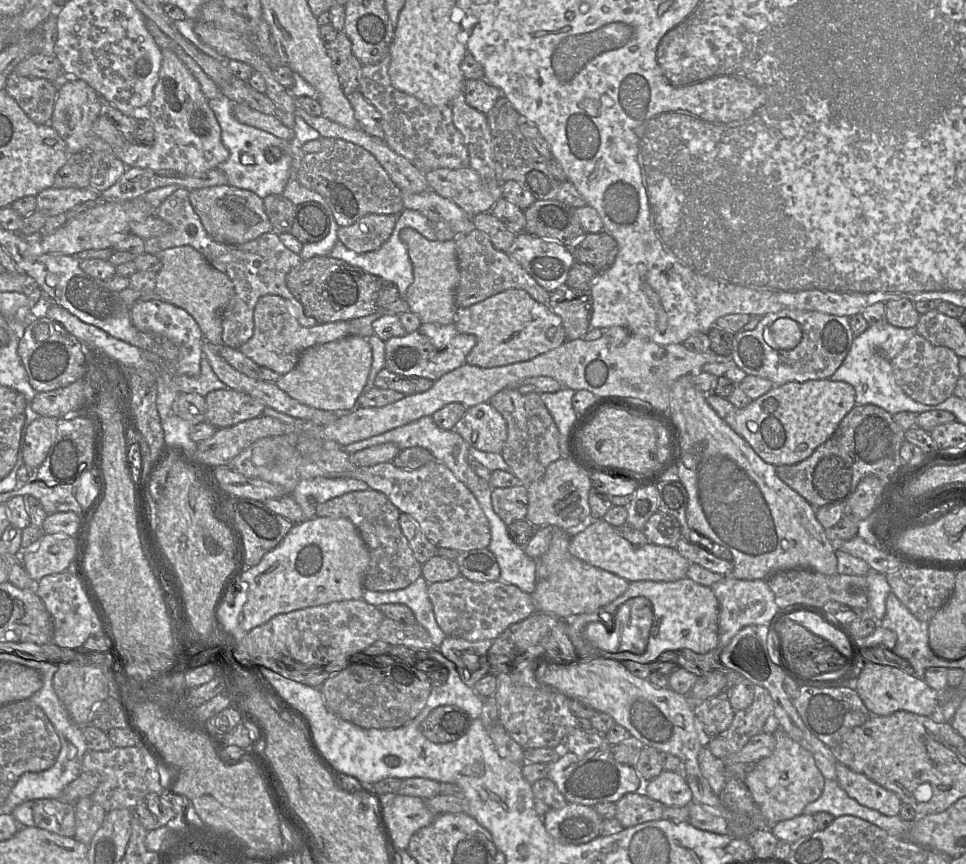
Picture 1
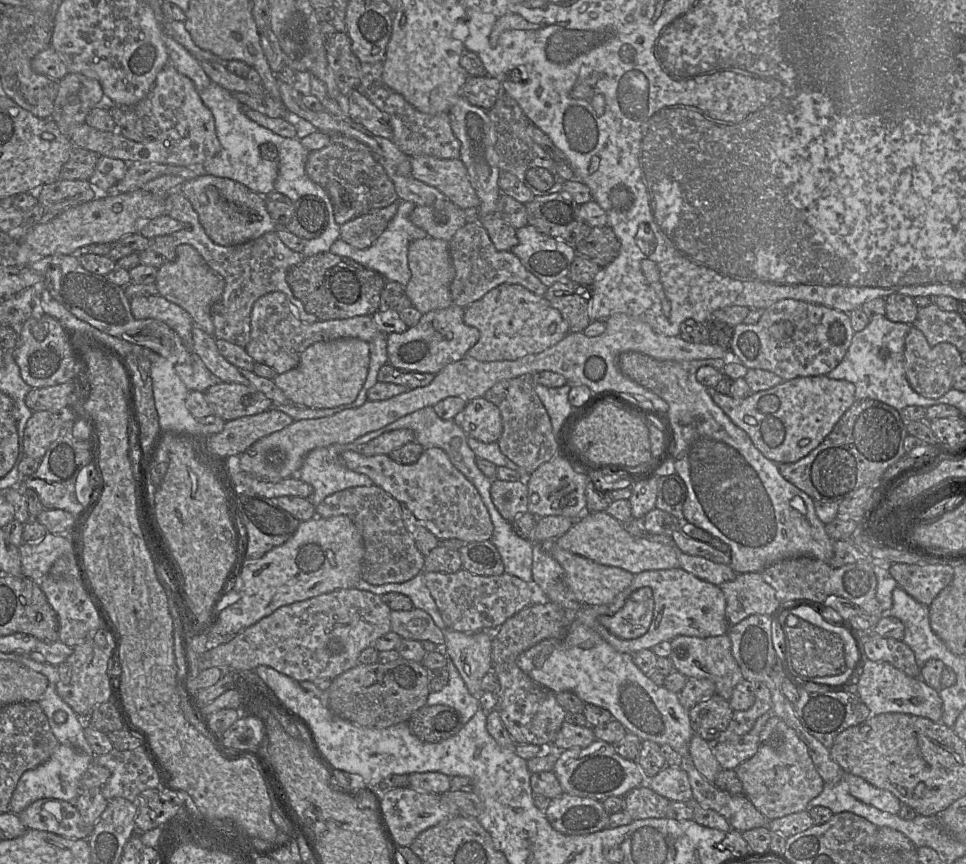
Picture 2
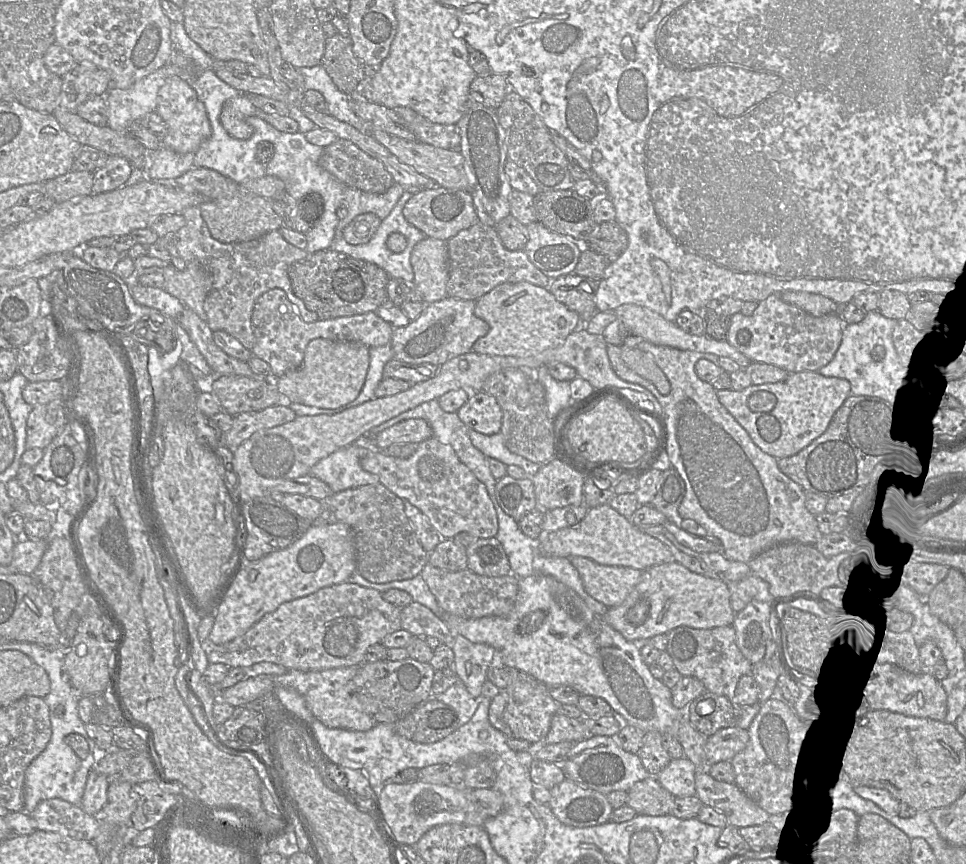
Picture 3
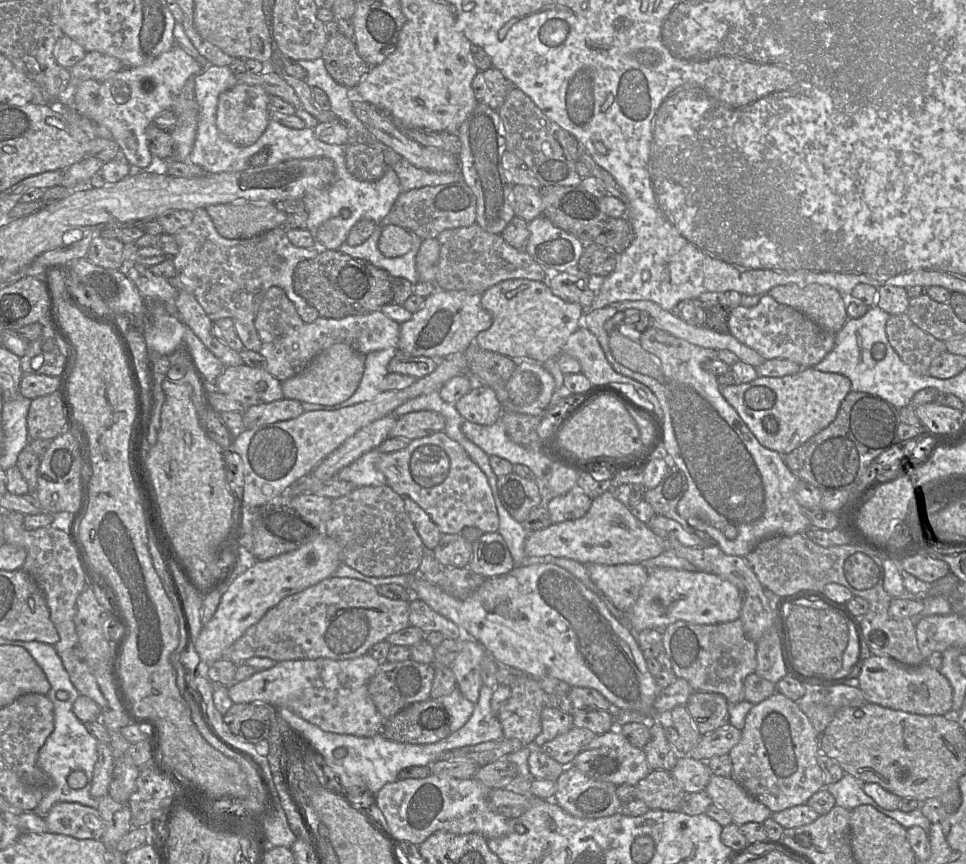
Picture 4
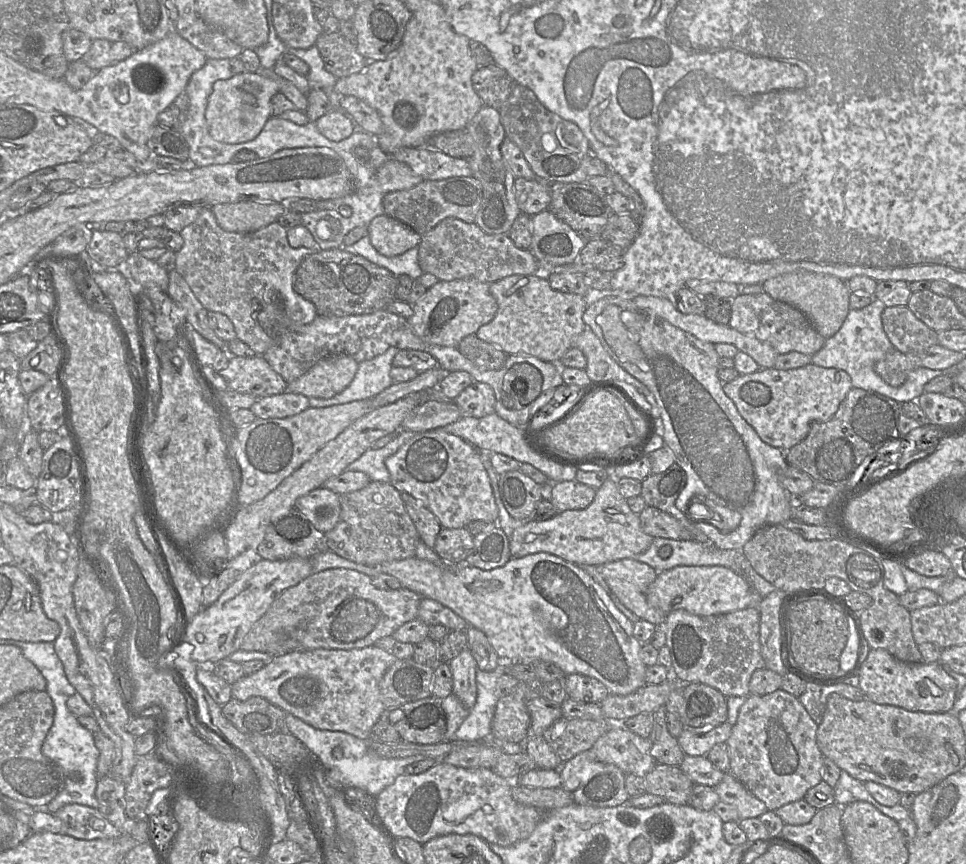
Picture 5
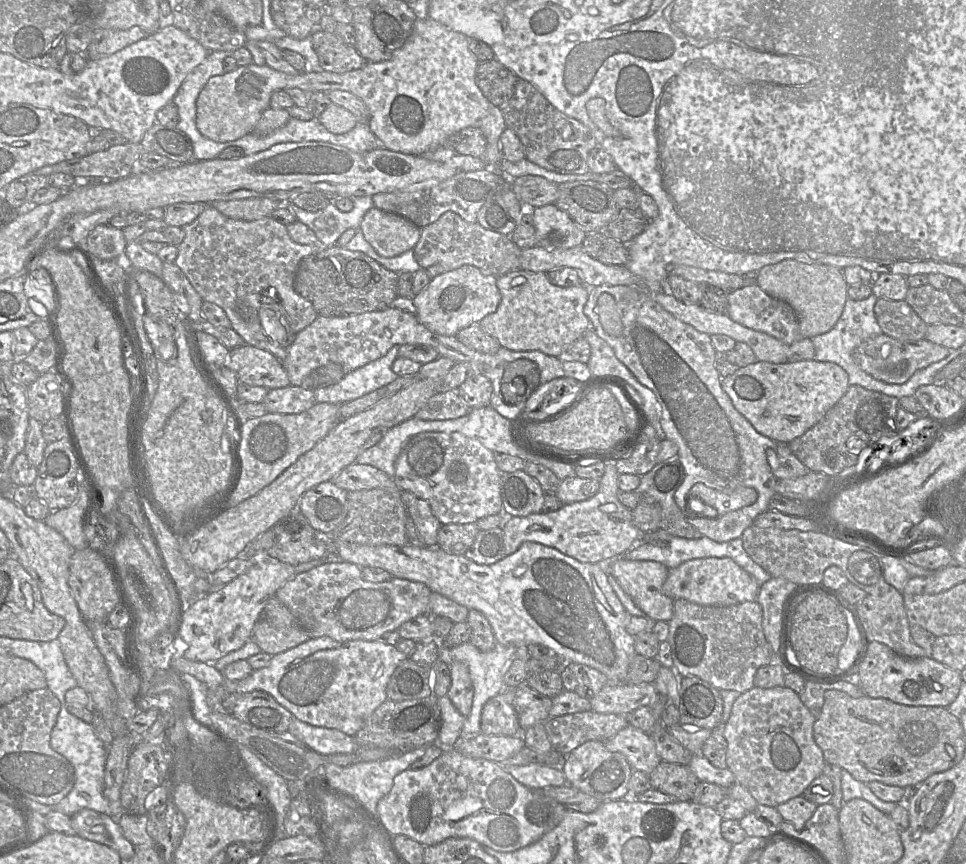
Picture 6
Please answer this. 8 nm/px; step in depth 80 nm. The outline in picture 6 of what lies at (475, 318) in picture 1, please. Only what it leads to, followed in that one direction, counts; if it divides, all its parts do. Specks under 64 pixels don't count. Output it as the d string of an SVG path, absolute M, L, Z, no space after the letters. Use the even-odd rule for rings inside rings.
M517 270L497 277L501 302L494 313L484 317L480 326L484 332L497 339L501 347L512 351L538 350L554 357L564 357L567 349L590 328L590 320L584 313L589 287L585 284L559 287L551 283L547 273Z

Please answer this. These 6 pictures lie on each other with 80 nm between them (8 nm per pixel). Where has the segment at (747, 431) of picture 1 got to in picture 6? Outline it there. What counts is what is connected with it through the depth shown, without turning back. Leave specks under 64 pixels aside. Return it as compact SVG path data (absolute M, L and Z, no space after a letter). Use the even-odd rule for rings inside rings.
M811 359L775 364L758 360L753 364L739 367L732 375L721 377L721 387L736 410L757 432L777 443L789 443L817 424L839 401L849 388L849 376L842 367L833 362Z

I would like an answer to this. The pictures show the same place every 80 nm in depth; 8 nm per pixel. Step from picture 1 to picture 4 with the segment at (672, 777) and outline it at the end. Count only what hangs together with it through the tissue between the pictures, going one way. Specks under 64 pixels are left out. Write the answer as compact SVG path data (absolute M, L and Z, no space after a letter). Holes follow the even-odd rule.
M681 755L671 774L685 793L704 791L712 773L707 762Z

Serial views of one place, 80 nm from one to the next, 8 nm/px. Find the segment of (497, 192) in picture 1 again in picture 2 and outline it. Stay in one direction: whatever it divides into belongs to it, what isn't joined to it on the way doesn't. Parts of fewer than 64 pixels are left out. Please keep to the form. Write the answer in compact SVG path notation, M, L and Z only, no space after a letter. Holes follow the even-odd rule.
M432 156L411 157L412 176L436 188L462 210L473 213L479 198L461 159L439 159Z

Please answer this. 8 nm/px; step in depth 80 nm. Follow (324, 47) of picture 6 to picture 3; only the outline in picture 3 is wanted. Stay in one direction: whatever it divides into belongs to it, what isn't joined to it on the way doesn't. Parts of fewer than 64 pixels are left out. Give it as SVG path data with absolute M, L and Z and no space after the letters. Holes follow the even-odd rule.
M350 36L327 37L321 64L340 91L347 95L360 91L365 65L354 54Z

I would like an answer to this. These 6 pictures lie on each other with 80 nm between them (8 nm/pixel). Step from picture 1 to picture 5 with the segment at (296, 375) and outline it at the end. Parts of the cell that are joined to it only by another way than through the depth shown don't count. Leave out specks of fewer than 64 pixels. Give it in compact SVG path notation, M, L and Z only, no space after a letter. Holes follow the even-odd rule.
M339 354L321 359L305 374L288 383L287 391L308 398L332 398L353 381L359 363L349 355Z

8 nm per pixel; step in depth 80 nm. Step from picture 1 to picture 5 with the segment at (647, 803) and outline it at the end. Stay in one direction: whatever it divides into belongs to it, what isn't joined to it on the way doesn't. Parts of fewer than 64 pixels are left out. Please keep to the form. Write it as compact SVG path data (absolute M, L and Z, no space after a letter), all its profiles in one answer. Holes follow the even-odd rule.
M656 764L644 779L646 793L660 796L664 803L675 805L687 804L695 785L679 766L666 764Z

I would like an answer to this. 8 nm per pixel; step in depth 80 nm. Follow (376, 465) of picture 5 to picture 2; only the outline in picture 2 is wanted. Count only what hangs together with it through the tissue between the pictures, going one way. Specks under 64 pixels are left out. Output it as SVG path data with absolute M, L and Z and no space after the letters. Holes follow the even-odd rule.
M354 443L332 444L316 448L306 455L297 476L313 487L313 493L307 499L315 507L327 496L336 492L358 486L373 485L368 476L348 469L341 460L343 452L360 452L360 447Z

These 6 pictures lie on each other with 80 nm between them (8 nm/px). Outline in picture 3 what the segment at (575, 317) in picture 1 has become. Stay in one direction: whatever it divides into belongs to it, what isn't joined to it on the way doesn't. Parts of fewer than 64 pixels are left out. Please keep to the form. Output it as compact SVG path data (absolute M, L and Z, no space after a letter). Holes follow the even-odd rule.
M574 273L551 280L549 291L570 310L575 311L582 322L589 322L596 313L595 295L598 283Z

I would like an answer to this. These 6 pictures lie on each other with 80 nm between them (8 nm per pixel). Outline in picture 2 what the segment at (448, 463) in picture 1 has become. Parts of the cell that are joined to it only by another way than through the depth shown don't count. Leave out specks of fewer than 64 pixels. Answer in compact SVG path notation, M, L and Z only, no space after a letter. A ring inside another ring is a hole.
M432 406L422 408L404 417L401 417L395 422L381 429L365 434L364 436L356 439L353 443L357 446L363 446L386 432L398 429L413 430L415 433L415 442L422 445L424 449L434 447L442 449L448 455L451 463L474 485L480 494L485 507L488 508L488 510L490 507L495 507L491 498L492 480L486 477L478 468L476 464L477 456L468 445L467 435L463 429L456 424L454 419L441 419Z

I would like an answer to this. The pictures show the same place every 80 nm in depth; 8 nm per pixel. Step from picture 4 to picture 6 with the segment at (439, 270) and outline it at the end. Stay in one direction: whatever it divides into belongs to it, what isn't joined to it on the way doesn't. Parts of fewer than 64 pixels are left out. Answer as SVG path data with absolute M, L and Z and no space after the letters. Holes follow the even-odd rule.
M447 211L435 222L421 228L420 239L413 248L419 266L428 269L440 264L446 271L463 265L477 267L481 272L496 277L521 270L521 252L510 236L482 227L478 222L468 223L458 214Z

